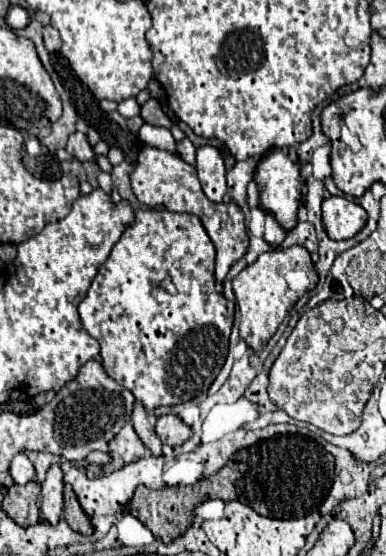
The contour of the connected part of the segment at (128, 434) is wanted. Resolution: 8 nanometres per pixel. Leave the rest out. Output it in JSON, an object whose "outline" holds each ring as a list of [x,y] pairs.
{"outline":[[[130,422],[110,442],[110,454],[112,454],[110,464],[106,464],[106,466],[88,466],[86,476],[88,478],[98,478],[98,476],[112,474],[114,470],[120,470],[122,466],[126,466],[126,464],[130,464],[130,462],[134,462],[134,460],[138,460],[146,454],[146,448],[142,446],[142,440],[138,438],[138,434],[134,432]]]}

